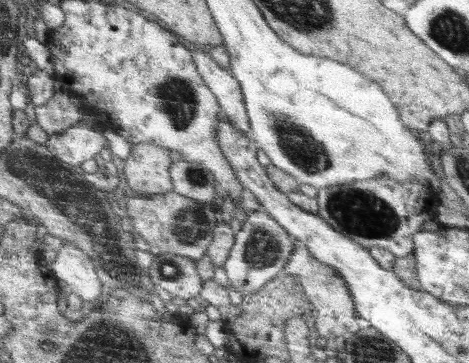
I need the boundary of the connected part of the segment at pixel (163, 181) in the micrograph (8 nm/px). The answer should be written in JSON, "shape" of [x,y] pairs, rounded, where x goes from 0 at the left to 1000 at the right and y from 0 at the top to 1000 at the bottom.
{"shape":[[[303,394],[286,399],[281,421],[264,444],[269,446],[269,471],[260,471],[277,515],[294,529],[294,534],[316,540],[352,537],[375,523],[375,510],[365,479],[367,457],[373,449],[367,446],[362,416],[360,408],[333,397]]]}

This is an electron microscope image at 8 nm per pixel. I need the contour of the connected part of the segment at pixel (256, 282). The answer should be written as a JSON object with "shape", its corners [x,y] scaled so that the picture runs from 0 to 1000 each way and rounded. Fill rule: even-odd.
{"shape":[[[531,581],[514,631],[501,645],[499,683],[475,738],[482,744],[490,788],[518,813],[550,804],[567,780],[580,777],[610,725],[623,711],[629,683],[627,656],[578,595],[557,581]]]}

